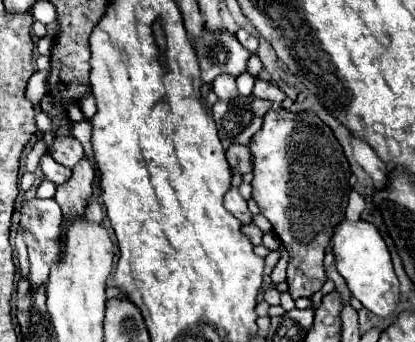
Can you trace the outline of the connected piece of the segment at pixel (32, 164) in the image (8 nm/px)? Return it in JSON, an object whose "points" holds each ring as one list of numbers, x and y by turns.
{"points":[[43,139,39,140,26,157,26,171,34,173,39,166,39,158,46,150,46,144]]}

